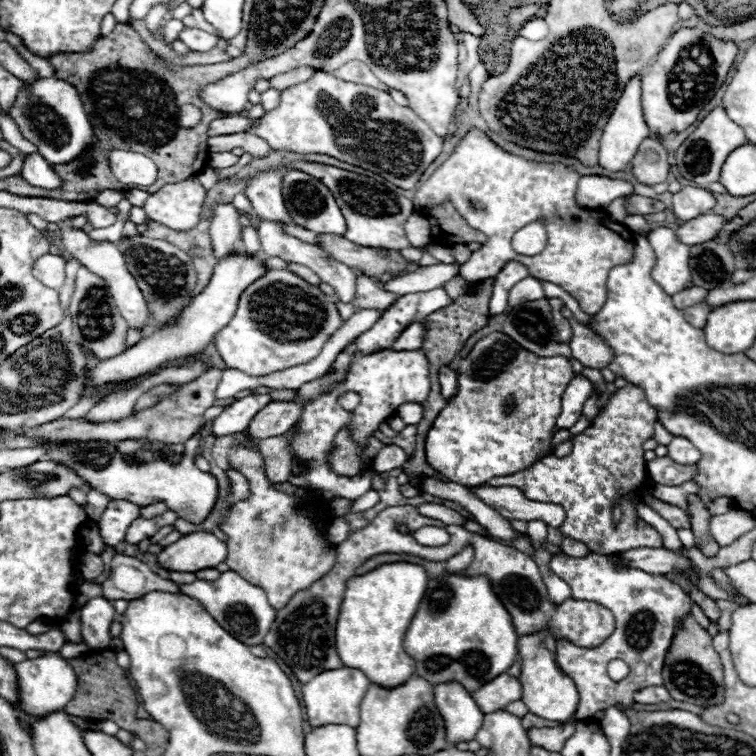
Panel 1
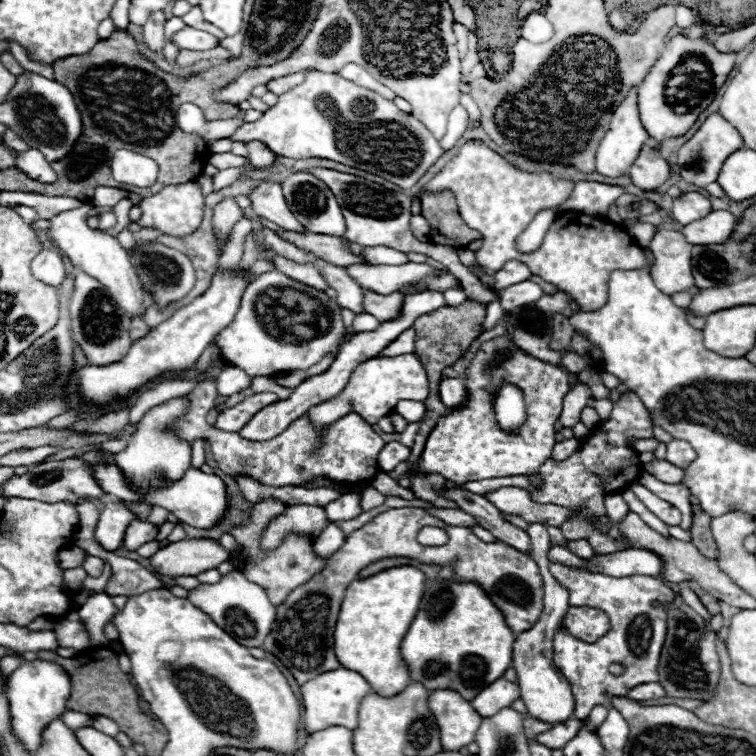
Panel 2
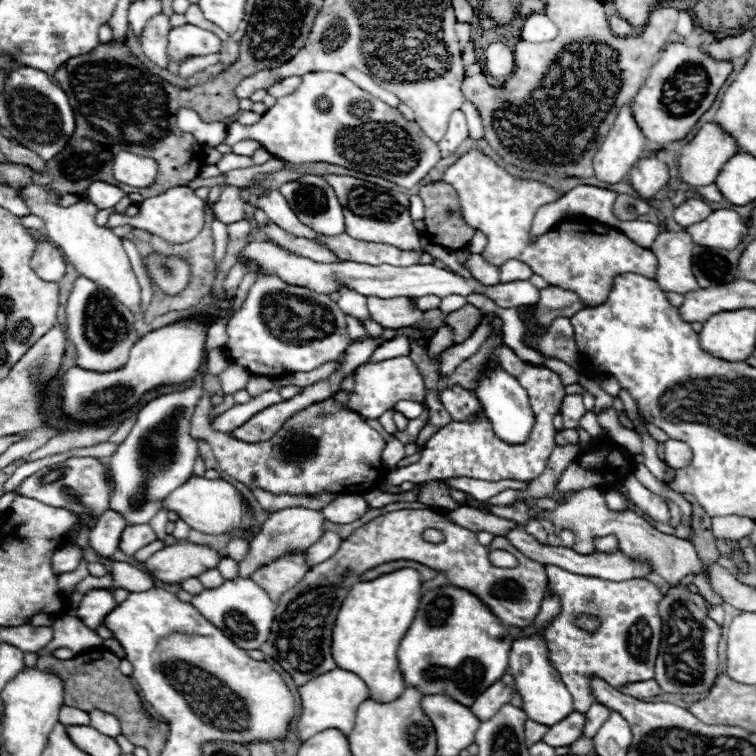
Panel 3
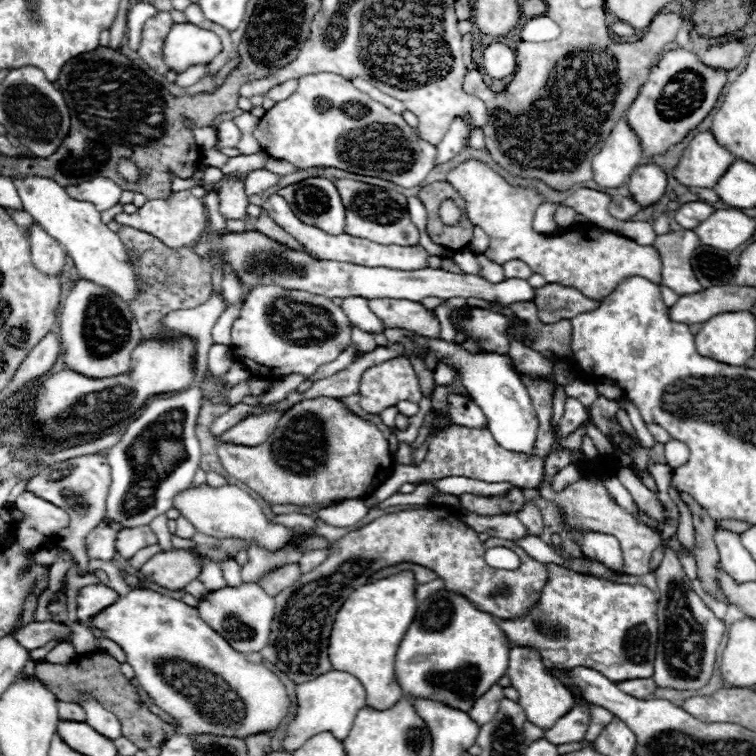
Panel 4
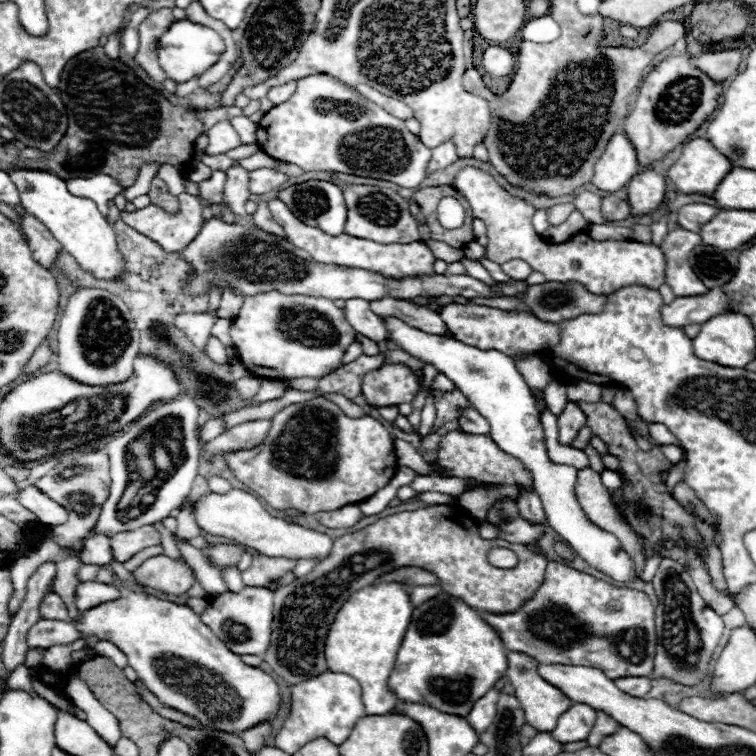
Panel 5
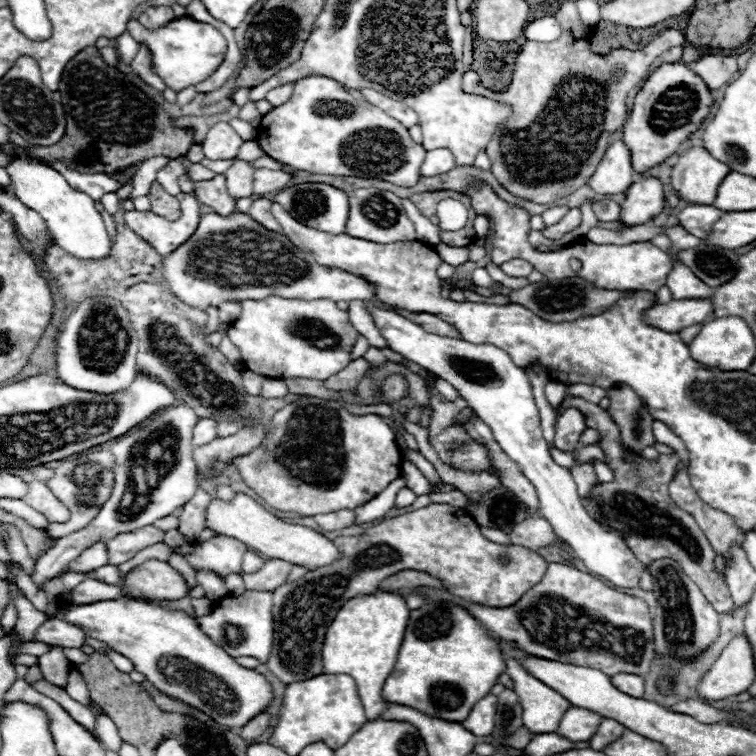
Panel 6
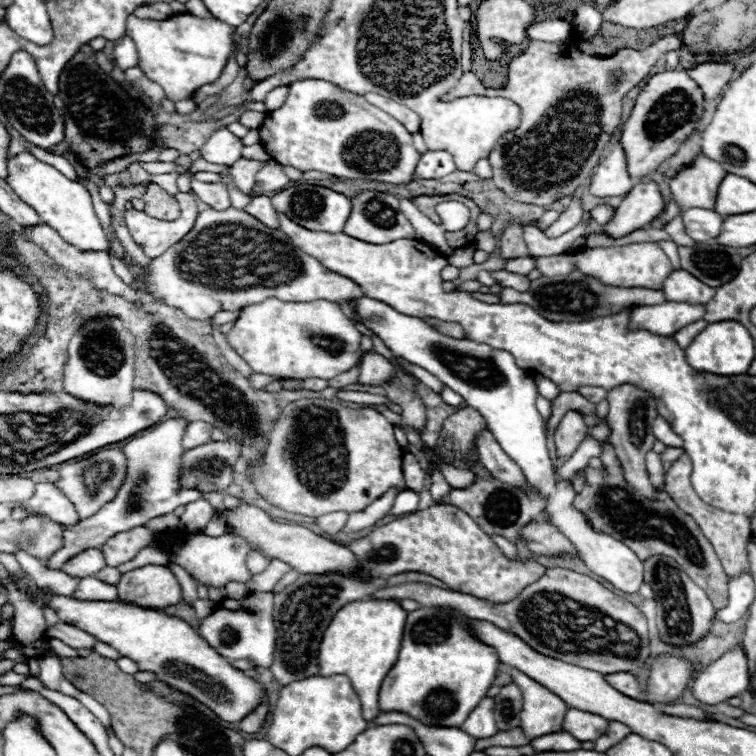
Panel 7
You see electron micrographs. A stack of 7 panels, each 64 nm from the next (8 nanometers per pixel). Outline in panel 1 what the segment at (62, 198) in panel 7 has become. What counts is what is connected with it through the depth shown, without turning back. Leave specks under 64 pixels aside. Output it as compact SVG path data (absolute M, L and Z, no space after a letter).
M70 220L60 224L60 242L64 244L64 248L70 256L78 258L84 266L88 266L92 272L96 272L98 276L102 276L108 282L108 290L110 290L110 294L114 294L114 304L116 304L120 316L124 316L128 328L144 330L148 326L148 308L146 308L146 302L142 298L140 288L136 288L138 284L136 284L134 276L126 270L126 262L124 262L122 252L118 250L118 246L110 244L110 242L90 244L90 238L86 232L70 230Z

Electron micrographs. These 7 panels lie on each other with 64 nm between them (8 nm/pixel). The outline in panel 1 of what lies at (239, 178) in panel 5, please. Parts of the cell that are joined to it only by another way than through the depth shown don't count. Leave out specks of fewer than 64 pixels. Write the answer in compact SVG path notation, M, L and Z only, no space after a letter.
M222 204L214 208L214 216L210 220L210 236L218 260L236 250L242 240L242 226L238 218L240 214L232 204Z

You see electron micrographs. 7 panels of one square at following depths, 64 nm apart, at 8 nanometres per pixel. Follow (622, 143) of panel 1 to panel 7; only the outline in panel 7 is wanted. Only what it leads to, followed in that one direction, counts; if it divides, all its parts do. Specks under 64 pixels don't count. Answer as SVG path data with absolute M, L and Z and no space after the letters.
M614 144L610 152L602 158L602 162L596 166L590 182L590 192L600 198L626 196L634 184L634 178L628 174L624 148L620 144Z

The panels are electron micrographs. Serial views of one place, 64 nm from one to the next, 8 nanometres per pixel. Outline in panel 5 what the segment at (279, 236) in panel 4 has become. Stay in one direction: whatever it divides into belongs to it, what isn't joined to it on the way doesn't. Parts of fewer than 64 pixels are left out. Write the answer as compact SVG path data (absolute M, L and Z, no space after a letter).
M260 202L258 204L258 210L256 214L252 214L252 224L256 224L258 228L264 228L264 232L272 232L274 236L284 236L284 230L280 228L280 224L274 222L274 218L270 216L270 210L268 210L268 204L266 202Z

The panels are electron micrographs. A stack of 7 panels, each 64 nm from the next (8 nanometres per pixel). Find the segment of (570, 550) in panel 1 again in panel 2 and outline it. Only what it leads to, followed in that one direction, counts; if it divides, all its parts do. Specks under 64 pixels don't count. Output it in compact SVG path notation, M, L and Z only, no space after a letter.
M584 539L570 540L570 542L566 544L566 548L568 548L568 550L572 550L573 553L579 553L576 555L584 559L589 559L594 556L592 547L589 542Z

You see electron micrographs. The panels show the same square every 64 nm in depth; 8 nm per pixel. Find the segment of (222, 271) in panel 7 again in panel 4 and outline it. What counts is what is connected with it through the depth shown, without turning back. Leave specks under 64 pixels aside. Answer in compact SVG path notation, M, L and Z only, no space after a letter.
M214 232L208 236L202 236L202 242L196 246L198 254L220 254L228 270L236 272L238 278L248 286L254 288L256 284L278 284L282 288L290 290L306 290L312 294L328 296L328 298L346 298L346 296L362 296L366 300L370 298L396 298L396 300L412 300L420 302L422 298L436 296L436 298L484 298L490 302L498 302L502 306L510 306L514 302L532 302L534 300L534 288L528 284L528 280L512 278L504 280L500 284L490 284L474 274L454 274L440 268L420 268L420 270L392 270L392 268L364 268L358 264L336 264L330 260L314 260L304 252L296 252L286 248L284 244L274 242L272 238L260 234L260 232L242 232L232 234L226 232L222 236L216 236Z

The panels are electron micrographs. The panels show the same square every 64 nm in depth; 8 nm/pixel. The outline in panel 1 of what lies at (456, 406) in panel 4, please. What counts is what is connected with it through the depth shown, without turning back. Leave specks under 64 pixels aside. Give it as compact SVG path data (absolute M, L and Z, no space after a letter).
M450 366L440 368L440 386L442 386L442 396L448 400L456 394L456 372L450 370Z

